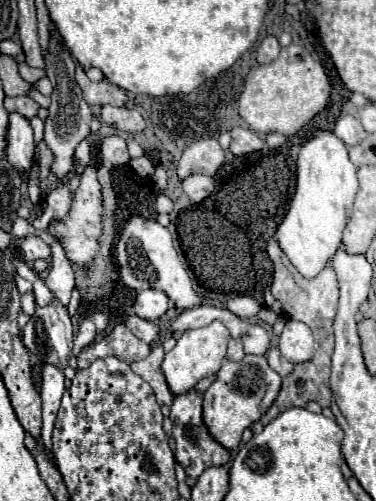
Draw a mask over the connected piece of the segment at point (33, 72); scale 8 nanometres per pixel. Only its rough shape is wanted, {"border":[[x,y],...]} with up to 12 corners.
{"border":[[18,64],[20,76],[34,84],[44,76],[44,70],[28,68],[28,64]]}

